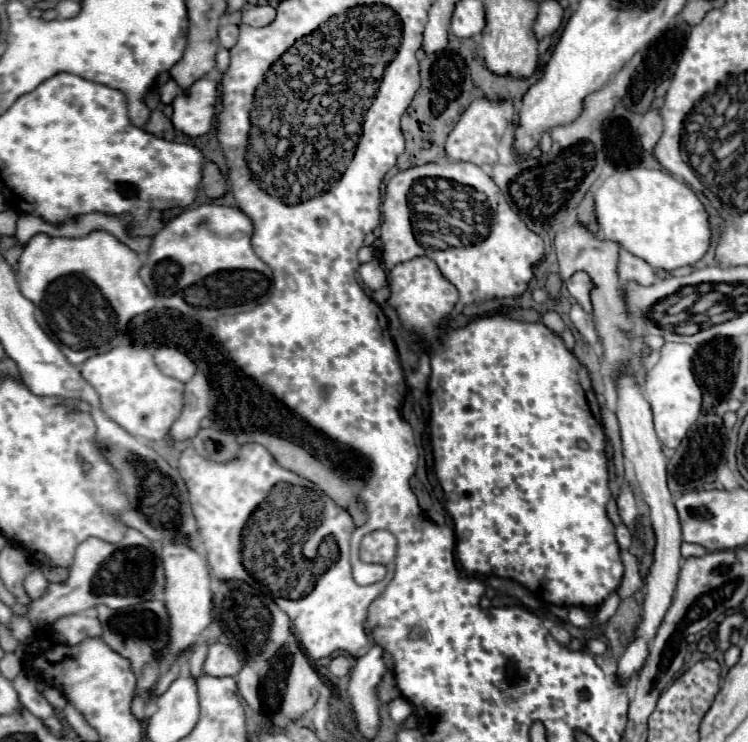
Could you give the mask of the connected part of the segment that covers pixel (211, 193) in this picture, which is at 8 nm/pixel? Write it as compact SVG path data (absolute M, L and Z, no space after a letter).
M205 163L203 165L203 191L207 197L211 199L217 199L217 197L223 197L227 193L227 181L223 179L219 167L215 163Z

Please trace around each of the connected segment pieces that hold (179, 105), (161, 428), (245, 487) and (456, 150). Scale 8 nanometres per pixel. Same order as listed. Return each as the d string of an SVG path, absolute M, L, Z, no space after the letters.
M203 77L193 83L189 95L179 95L173 101L171 122L175 129L189 137L205 135L213 129L217 99L217 83Z
M115 347L109 353L95 355L95 357L87 359L81 365L81 375L97 391L97 395L101 399L103 413L109 419L113 419L115 423L119 423L131 435L139 435L139 437L145 437L145 439L151 439L151 441L165 439L171 425L173 425L173 421L181 413L181 407L183 407L183 383L173 379L173 377L163 375L157 369L157 365L155 365L155 361L153 361L147 347Z
M257 443L243 445L239 459L225 465L203 459L191 447L187 447L179 457L179 473L187 485L191 509L197 519L197 527L201 535L201 551L207 557L213 577L217 577L219 581L243 579L243 575L247 573L241 563L241 531L249 515L277 483L303 485L313 489L313 485L311 483L307 485L305 479L279 467L273 455L263 445L257 445Z
M477 97L467 107L463 117L457 121L455 129L449 133L445 143L447 157L453 161L471 161L475 165L495 163L497 149L511 127L513 115L515 115L515 105L511 105L511 101L487 101L487 97Z

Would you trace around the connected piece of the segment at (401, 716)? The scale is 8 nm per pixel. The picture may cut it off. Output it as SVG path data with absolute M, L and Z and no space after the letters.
M403 697L393 699L393 701L389 703L389 715L391 715L391 719L393 719L397 725L401 725L401 723L411 715L411 705L409 705Z

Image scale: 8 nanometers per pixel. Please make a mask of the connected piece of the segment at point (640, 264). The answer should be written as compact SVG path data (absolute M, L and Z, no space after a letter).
M621 249L619 251L619 279L639 281L639 285L651 285L657 279L657 275L655 275L655 269L647 261Z

